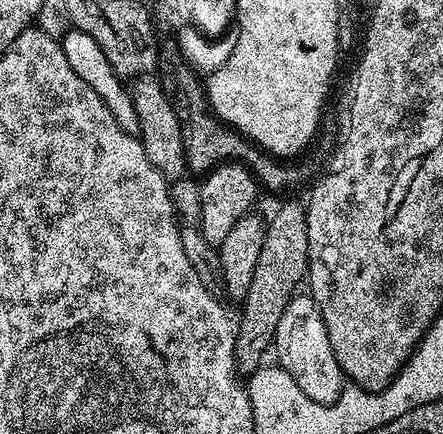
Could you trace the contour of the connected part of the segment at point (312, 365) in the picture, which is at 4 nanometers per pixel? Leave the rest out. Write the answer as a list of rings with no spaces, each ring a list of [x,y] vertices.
[[[297,295],[292,305],[287,308],[276,327],[274,352],[279,367],[284,368],[294,378],[298,390],[321,406],[331,406],[340,398],[346,384],[346,377],[341,372],[334,350],[330,346],[330,338],[326,334],[326,322],[322,322],[322,314],[311,295]]]

